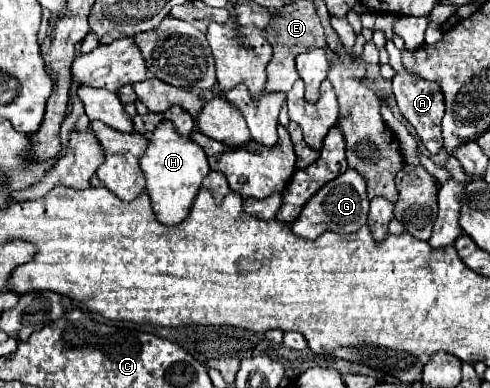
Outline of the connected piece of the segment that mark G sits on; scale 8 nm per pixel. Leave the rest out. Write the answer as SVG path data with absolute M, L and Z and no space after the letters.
M345 170L339 178L327 182L303 208L301 218L291 224L291 230L297 236L307 240L319 238L323 232L337 232L337 234L355 234L361 226L367 224L369 212L369 198L365 180L355 170Z

